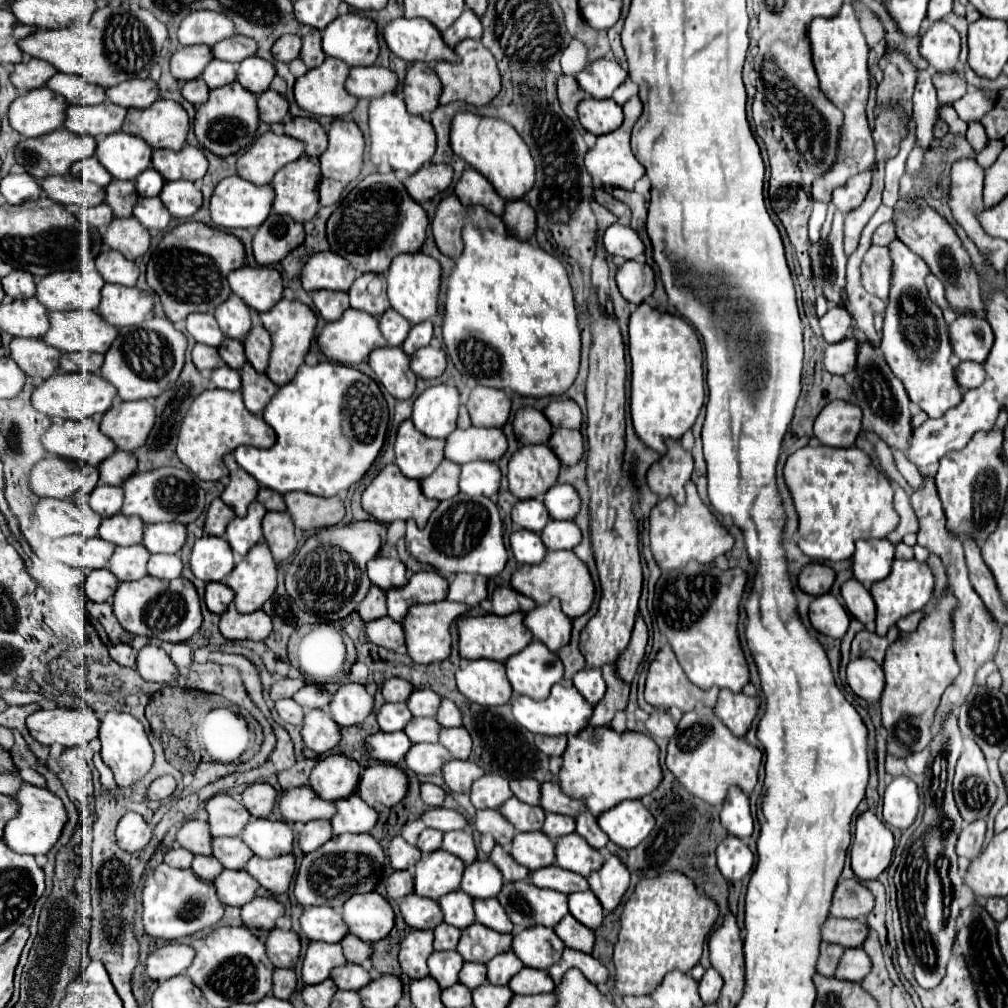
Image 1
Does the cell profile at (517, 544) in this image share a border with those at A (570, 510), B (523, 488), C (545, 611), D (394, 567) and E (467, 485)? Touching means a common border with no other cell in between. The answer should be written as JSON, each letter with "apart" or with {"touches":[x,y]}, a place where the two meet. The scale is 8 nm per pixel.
{"A":"apart","B":"apart","C":"apart","D":"apart","E":"apart"}

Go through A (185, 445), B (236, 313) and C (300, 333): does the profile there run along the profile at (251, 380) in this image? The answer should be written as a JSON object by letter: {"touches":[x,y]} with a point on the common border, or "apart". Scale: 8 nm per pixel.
{"A":{"touches":[246,407]},"B":"apart","C":{"touches":[272,379]}}

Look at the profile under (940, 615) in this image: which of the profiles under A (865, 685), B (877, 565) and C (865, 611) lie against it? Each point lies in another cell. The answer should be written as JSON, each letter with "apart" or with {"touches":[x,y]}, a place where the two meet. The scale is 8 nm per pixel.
{"A":{"touches":[884,684]},"B":"apart","C":"apart"}

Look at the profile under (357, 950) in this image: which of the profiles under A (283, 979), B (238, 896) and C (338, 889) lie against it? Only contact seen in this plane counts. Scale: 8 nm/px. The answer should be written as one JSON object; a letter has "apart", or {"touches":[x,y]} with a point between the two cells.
{"A":"apart","B":"apart","C":"apart"}

